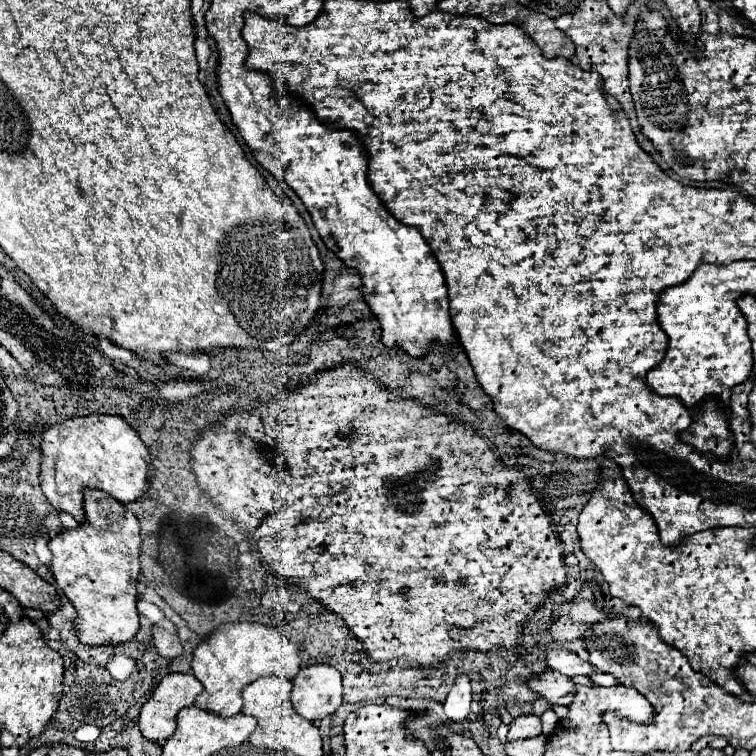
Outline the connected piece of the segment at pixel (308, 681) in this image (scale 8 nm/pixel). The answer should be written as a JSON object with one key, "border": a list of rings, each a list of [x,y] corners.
{"border":[[[314,663],[300,669],[292,685],[294,709],[312,723],[322,721],[342,705],[342,679],[330,665]]]}

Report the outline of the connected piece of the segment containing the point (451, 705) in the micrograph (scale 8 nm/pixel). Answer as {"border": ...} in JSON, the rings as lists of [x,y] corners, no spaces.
{"border":[[[458,671],[458,677],[444,701],[444,711],[450,721],[464,721],[470,711],[472,701],[472,687],[470,677],[464,671]]]}

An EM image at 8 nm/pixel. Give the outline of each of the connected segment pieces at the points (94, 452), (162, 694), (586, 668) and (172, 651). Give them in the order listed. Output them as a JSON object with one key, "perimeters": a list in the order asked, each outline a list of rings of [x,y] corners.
{"perimeters":[[[[86,415],[86,417],[72,417],[62,423],[56,423],[52,427],[46,427],[42,431],[40,441],[42,457],[40,457],[40,489],[46,495],[46,499],[52,503],[54,509],[70,513],[78,523],[84,521],[84,509],[82,509],[82,491],[86,487],[90,489],[102,489],[120,503],[136,501],[146,489],[148,489],[148,477],[152,477],[154,467],[150,461],[150,453],[146,445],[140,441],[136,431],[118,415]]],[[[168,673],[162,677],[162,681],[156,685],[152,697],[142,705],[138,725],[146,739],[154,743],[164,743],[176,729],[176,715],[182,707],[190,707],[196,699],[196,695],[202,693],[202,683],[190,675],[190,673]]],[[[550,649],[546,651],[546,665],[566,677],[574,677],[574,675],[588,675],[594,671],[594,667],[588,661],[582,661],[576,653],[572,651],[558,651],[558,649]]],[[[168,619],[152,627],[152,641],[154,641],[156,651],[166,659],[176,659],[182,653],[182,645],[176,635],[176,627]]]]}

